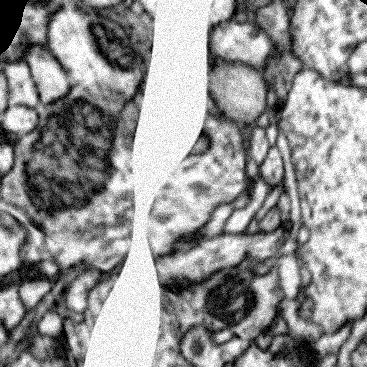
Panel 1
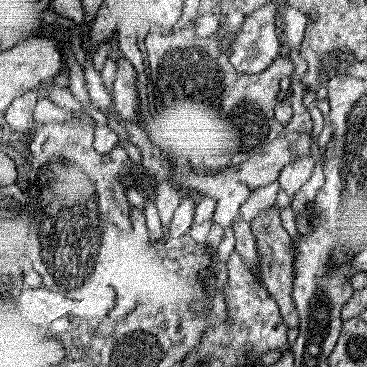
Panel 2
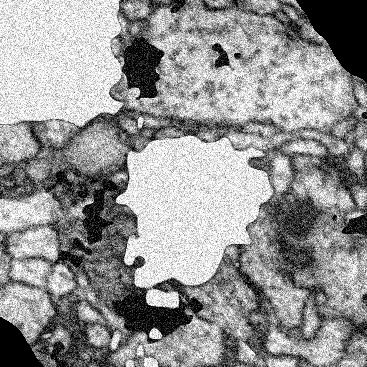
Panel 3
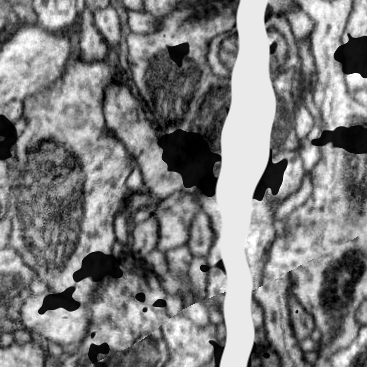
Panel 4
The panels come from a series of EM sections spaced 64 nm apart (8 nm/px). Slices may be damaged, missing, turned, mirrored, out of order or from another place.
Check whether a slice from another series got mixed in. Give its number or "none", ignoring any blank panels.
none

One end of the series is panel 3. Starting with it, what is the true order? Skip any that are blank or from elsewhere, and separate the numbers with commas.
3, 1, 4, 2

